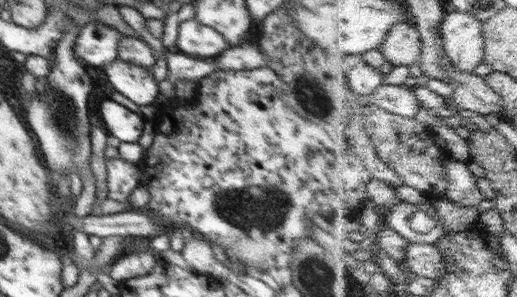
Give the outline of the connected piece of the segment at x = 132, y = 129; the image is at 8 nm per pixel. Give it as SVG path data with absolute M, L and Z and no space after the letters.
M104 100L100 104L102 122L106 132L120 142L137 143L142 135L145 120L136 112L129 110L122 104Z

